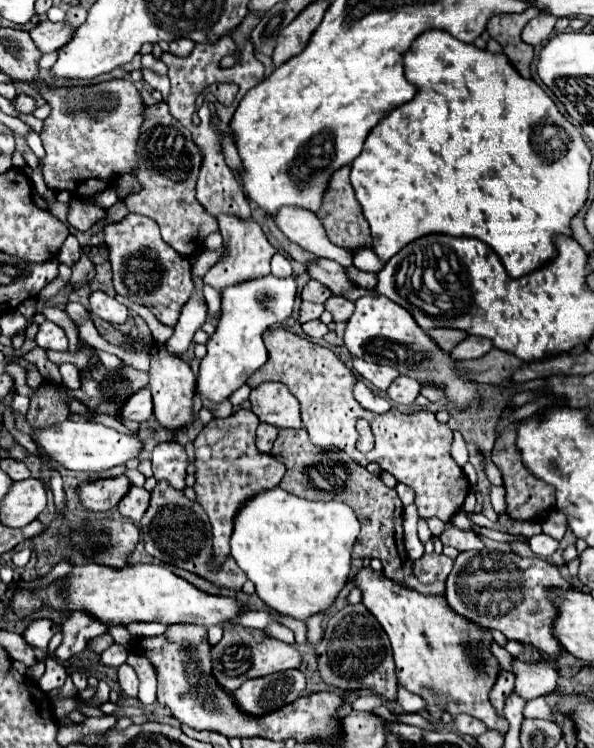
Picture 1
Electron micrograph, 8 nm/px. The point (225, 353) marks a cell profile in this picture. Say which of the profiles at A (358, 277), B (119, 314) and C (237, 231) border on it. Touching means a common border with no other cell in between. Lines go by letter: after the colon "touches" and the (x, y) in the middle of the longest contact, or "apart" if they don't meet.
A: apart
B: apart
C: touches (245, 281)

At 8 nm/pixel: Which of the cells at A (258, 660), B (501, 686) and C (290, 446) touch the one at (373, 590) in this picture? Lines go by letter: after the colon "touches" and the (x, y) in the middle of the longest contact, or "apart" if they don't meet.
A: apart
B: touches (489, 697)
C: touches (408, 587)

